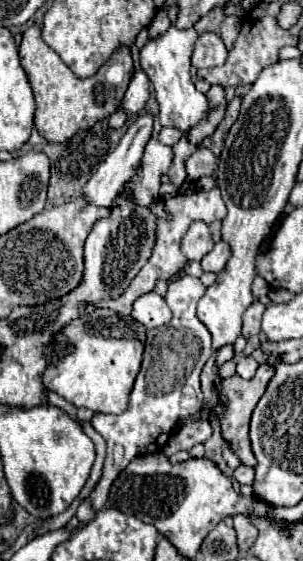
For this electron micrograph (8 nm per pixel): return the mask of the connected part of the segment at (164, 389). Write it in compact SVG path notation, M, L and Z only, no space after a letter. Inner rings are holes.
M186 274L168 284L168 294L164 300L172 310L172 320L166 326L148 330L142 368L134 380L132 400L128 408L124 410L124 414L94 414L94 418L90 420L92 428L108 444L102 478L98 480L96 488L90 494L94 510L104 508L112 482L116 480L118 472L128 466L130 460L142 454L160 452L166 446L178 422L202 410L204 398L200 392L200 372L206 360L212 356L210 332L196 316L196 304L204 296L204 292L206 286L200 282L200 278L192 278ZM116 446L122 448L122 462L118 470L114 458Z

